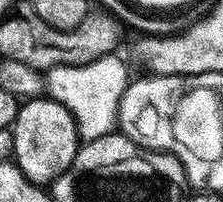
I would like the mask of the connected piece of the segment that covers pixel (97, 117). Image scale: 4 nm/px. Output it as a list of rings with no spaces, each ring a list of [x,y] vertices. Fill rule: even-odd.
[[[111,54],[99,58],[89,66],[52,66],[50,72],[45,73],[47,95],[71,113],[76,123],[77,135],[83,141],[94,140],[109,133],[115,125],[121,94],[130,81],[125,64],[117,56]]]

